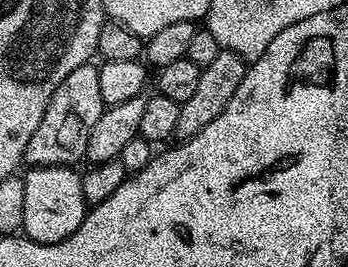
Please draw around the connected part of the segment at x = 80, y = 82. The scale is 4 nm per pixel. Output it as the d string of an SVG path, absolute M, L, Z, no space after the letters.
M89 62L80 65L80 69L72 69L72 73L60 81L56 93L52 93L52 101L48 101L48 109L44 109L44 117L40 117L40 125L36 125L32 141L28 141L25 162L30 167L69 167L77 164L77 159L85 156L88 133L92 133L92 125L96 125L103 110L98 67Z

